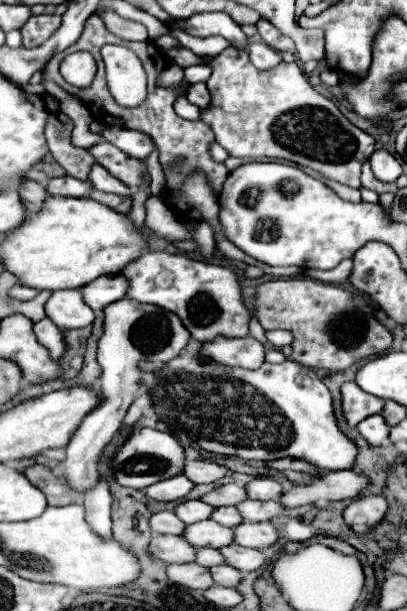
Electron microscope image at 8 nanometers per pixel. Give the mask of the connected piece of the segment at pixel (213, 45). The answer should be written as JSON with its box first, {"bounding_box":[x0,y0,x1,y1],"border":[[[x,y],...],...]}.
{"bounding_box":[168,24,230,58],"border":[[[168,24],[168,30],[180,42],[180,46],[190,48],[198,56],[212,56],[214,58],[214,56],[218,56],[222,50],[226,50],[230,46],[230,42],[220,38],[220,36],[208,36],[208,38],[190,36],[184,30],[180,30],[176,26],[170,26],[170,24]]]}

